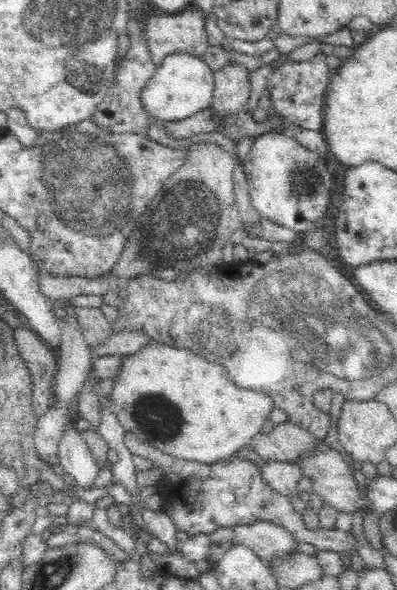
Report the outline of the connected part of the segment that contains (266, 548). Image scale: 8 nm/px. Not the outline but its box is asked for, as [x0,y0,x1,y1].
[231,520,296,561]

